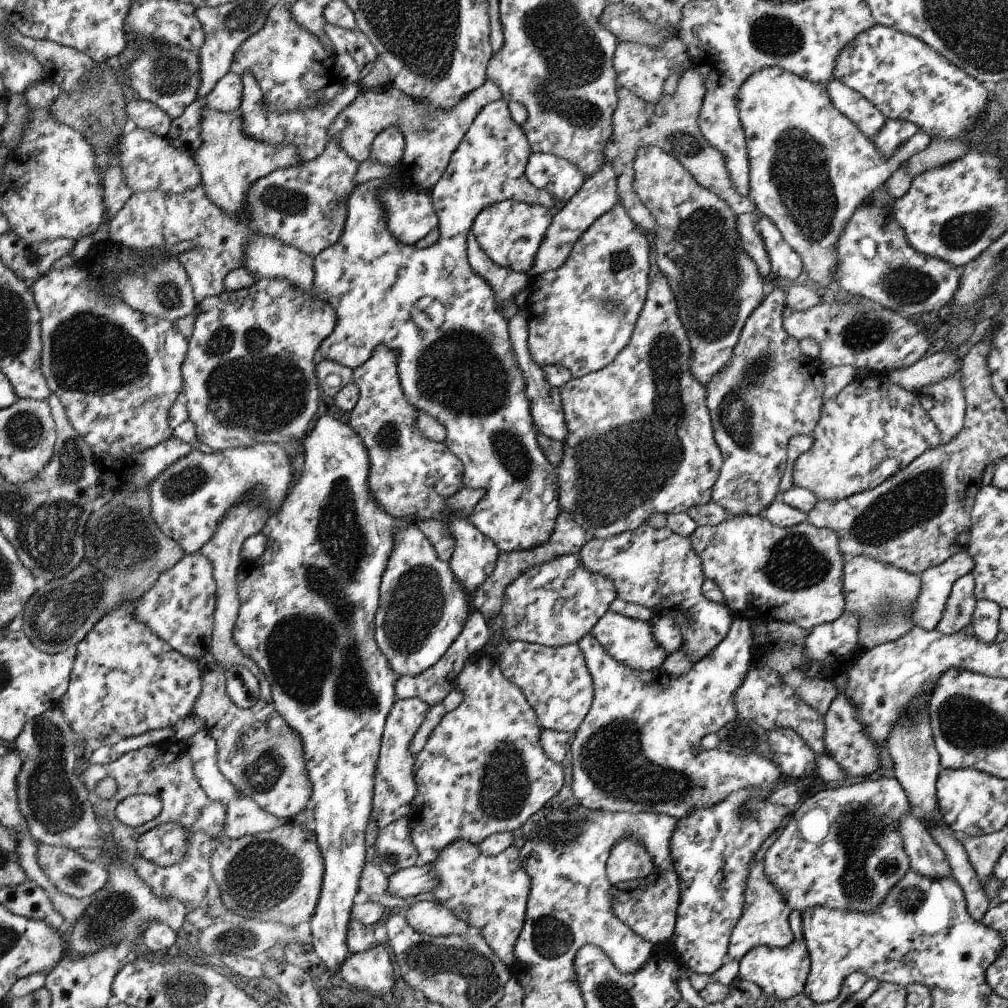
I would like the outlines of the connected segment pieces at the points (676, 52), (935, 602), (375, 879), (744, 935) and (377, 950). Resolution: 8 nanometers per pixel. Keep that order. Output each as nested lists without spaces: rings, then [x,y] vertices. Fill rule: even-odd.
[[[674,35],[659,47],[648,47],[635,42],[619,41],[615,56],[612,58],[612,65],[615,67],[618,87],[633,91],[633,94],[644,99],[645,102],[653,104],[663,96],[662,84],[667,76],[677,72],[677,67],[680,68],[679,72],[687,70],[690,64],[689,60],[691,59],[688,58],[687,47],[683,40]]]
[[[963,551],[952,554],[947,561],[918,574],[921,583],[920,596],[916,598],[910,617],[914,626],[926,631],[935,629],[953,584],[967,573],[971,573],[973,568],[975,560],[968,552]]]
[[[369,820],[367,832],[364,836],[366,863],[363,873],[360,876],[359,892],[355,896],[354,904],[373,901],[380,904],[384,909],[406,911],[410,907],[410,905],[405,903],[407,900],[388,891],[388,878],[382,873],[382,870],[377,864],[375,864],[377,855],[374,854],[372,844],[378,830],[375,823]]]
[[[763,862],[755,864],[749,870],[747,885],[744,890],[743,916],[737,921],[728,942],[728,954],[725,961],[737,961],[757,945],[768,947],[784,947],[793,940],[792,931],[788,926],[788,914],[791,912],[783,895],[771,884]]]
[[[381,944],[363,952],[349,953],[336,974],[351,987],[361,987],[373,994],[387,996],[393,987],[393,966]]]

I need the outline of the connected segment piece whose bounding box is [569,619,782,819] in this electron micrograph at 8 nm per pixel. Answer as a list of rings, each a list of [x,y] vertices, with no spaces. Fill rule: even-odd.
[[[734,619],[728,630],[728,634],[723,640],[721,640],[707,656],[701,657],[699,661],[695,661],[684,675],[678,677],[672,677],[667,673],[663,673],[661,669],[653,669],[651,672],[633,670],[628,666],[616,662],[603,650],[596,641],[596,638],[593,638],[591,632],[584,634],[576,643],[584,655],[584,663],[589,670],[592,682],[597,682],[597,698],[592,698],[591,708],[588,710],[588,714],[584,720],[580,722],[580,726],[576,730],[575,736],[573,736],[573,740],[571,740],[571,744],[569,745],[572,756],[571,790],[573,796],[579,802],[579,809],[591,811],[601,809],[602,811],[609,812],[625,811],[630,813],[654,812],[672,816],[674,819],[680,819],[681,817],[687,817],[692,810],[715,805],[716,802],[723,801],[725,797],[729,796],[729,794],[733,794],[737,789],[761,787],[766,791],[773,792],[773,788],[782,782],[780,769],[763,757],[754,754],[750,754],[747,757],[738,757],[731,753],[719,750],[706,750],[699,746],[701,740],[709,733],[715,734],[720,726],[737,718],[735,700],[733,700],[733,698],[735,698],[735,692],[738,686],[741,686],[741,682],[743,682],[745,676],[747,676],[749,662],[751,662],[752,652],[754,650],[753,634],[750,632],[748,620]]]

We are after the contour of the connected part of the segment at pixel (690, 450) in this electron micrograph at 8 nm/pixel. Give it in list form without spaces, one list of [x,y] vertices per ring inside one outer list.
[[[657,276],[645,314],[637,322],[637,334],[625,350],[607,366],[584,377],[571,378],[560,388],[561,410],[567,422],[563,454],[555,467],[559,480],[558,504],[570,513],[588,538],[613,537],[643,525],[649,514],[685,513],[695,505],[710,501],[711,487],[722,463],[713,438],[710,416],[705,406],[705,387],[689,372],[691,347],[677,312],[676,298],[668,279]]]

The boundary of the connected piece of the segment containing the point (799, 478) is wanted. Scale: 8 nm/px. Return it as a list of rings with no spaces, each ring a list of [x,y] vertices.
[[[886,375],[855,377],[835,395],[832,403],[823,401],[822,406],[819,420],[810,434],[812,446],[796,458],[792,473],[792,486],[806,488],[818,501],[836,501],[875,488],[926,450],[943,444],[940,431],[920,405],[919,396],[892,383]]]

